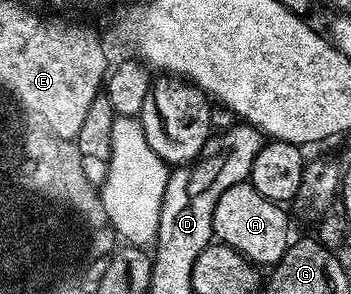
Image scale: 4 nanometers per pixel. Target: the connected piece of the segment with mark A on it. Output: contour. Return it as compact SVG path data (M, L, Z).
M249 182L232 186L224 190L224 194L220 194L220 202L216 202L216 210L212 214L214 240L236 250L255 266L278 264L292 243L291 217L288 212L286 217L285 211L287 209L283 205L264 198L264 194L260 194L260 190L253 188Z

